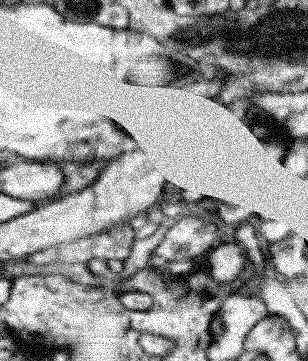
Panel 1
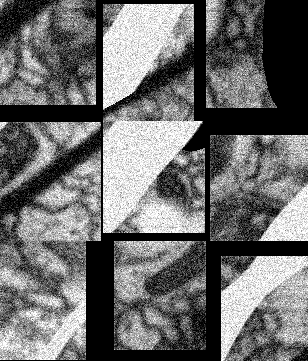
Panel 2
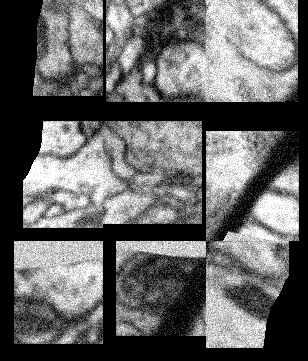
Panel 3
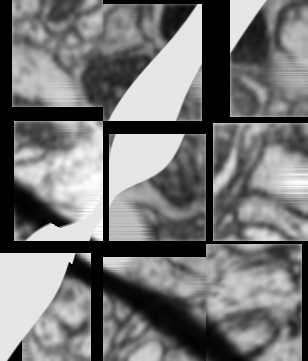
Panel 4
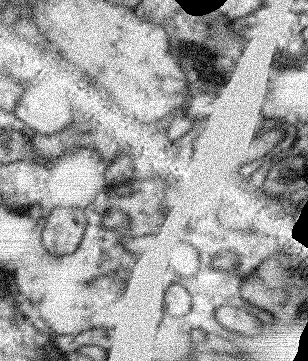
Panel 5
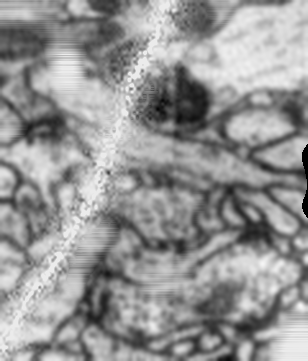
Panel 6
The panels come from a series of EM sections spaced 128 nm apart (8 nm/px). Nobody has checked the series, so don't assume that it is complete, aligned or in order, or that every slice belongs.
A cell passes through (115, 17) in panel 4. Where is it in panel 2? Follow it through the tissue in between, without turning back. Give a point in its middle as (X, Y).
(271, 166)

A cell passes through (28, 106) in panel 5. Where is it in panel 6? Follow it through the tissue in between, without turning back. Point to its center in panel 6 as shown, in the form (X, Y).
(297, 152)

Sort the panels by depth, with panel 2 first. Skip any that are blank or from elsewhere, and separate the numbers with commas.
2, 4, 3, 6, 1, 5

